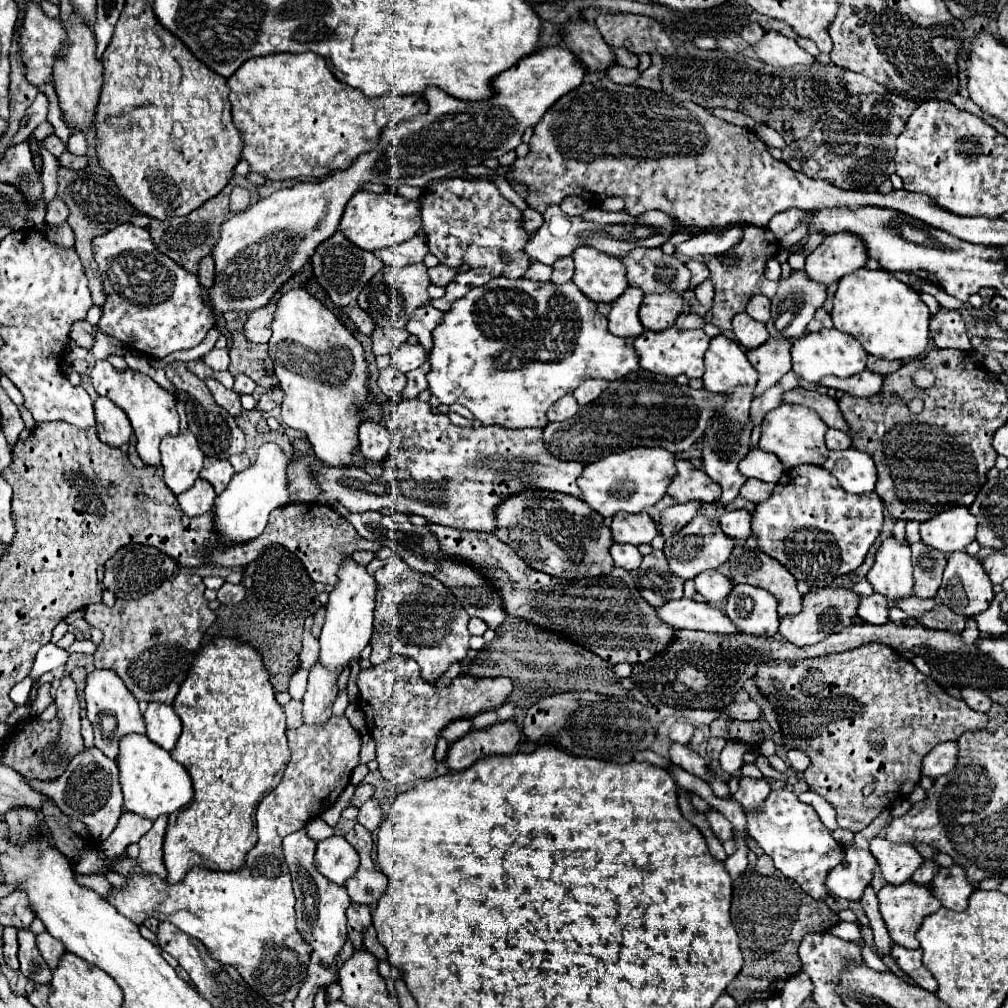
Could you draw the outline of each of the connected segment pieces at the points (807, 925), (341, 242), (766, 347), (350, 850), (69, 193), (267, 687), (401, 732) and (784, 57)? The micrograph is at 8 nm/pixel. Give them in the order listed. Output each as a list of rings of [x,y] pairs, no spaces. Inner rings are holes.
[[[766,854],[758,856],[758,860],[754,864],[750,864],[732,882],[732,886],[734,886],[734,890],[732,890],[730,918],[732,918],[732,926],[738,932],[738,938],[740,938],[740,950],[744,954],[744,966],[742,966],[740,974],[734,978],[734,982],[730,982],[726,992],[730,996],[734,996],[738,1006],[744,1006],[750,1000],[766,1000],[766,998],[780,994],[784,982],[790,976],[798,974],[802,968],[802,962],[798,958],[798,946],[800,946],[802,938],[806,934],[826,932],[828,928],[838,924],[840,918],[836,912],[832,912],[828,908],[826,902],[812,902],[812,898],[806,898],[806,894],[802,894],[800,886],[794,886],[794,882],[790,882],[782,874],[778,874],[778,870],[774,870],[774,864],[770,862],[770,856],[766,856]]]
[[[336,232],[332,238],[328,238],[326,242],[322,242],[322,246],[318,246],[314,258],[312,258],[312,268],[314,268],[314,276],[318,280],[318,284],[326,290],[326,294],[330,296],[330,300],[336,306],[348,306],[354,304],[360,290],[364,288],[364,284],[382,268],[384,264],[378,262],[378,258],[372,252],[360,250],[358,246],[354,246],[344,234]]]
[[[768,338],[768,342],[748,352],[750,364],[760,374],[754,396],[774,386],[786,372],[792,370],[792,356],[790,356],[792,344],[794,344],[792,338]]]
[[[334,834],[316,844],[314,862],[330,882],[344,884],[358,868],[358,852],[344,836]]]
[[[96,166],[96,170],[66,170],[66,168],[60,168],[58,172],[58,196],[68,204],[70,208],[70,216],[68,216],[68,224],[72,226],[74,234],[76,234],[76,252],[84,264],[84,270],[86,270],[86,276],[90,280],[90,290],[92,290],[92,298],[94,298],[94,304],[96,306],[102,306],[106,296],[104,296],[104,290],[102,290],[102,280],[100,280],[100,274],[98,274],[98,266],[94,262],[94,256],[92,256],[92,240],[96,236],[102,236],[106,234],[108,230],[114,230],[116,226],[124,224],[130,220],[134,208],[120,196],[116,184],[112,182],[110,174]]]
[[[218,638],[202,646],[172,702],[182,720],[182,734],[170,752],[180,762],[194,784],[192,802],[168,820],[164,838],[164,862],[168,868],[168,882],[178,882],[192,866],[206,866],[210,870],[232,872],[244,864],[246,852],[256,844],[254,812],[256,804],[278,786],[290,748],[286,742],[286,716],[274,698],[270,674],[258,650],[242,644],[238,638]]]
[[[394,656],[378,666],[372,666],[368,670],[360,670],[360,674],[356,678],[356,686],[360,690],[358,706],[364,712],[370,736],[376,742],[376,760],[380,764],[380,772],[394,786],[402,786],[408,782],[430,778],[436,772],[434,748],[436,748],[436,740],[438,740],[440,732],[454,720],[474,718],[480,712],[500,708],[514,688],[512,680],[506,676],[474,678],[470,674],[460,674],[446,688],[436,688],[436,682],[424,682],[420,678],[418,664],[406,656]]]
[[[764,32],[762,40],[754,46],[756,56],[770,66],[798,66],[798,64],[814,64],[814,56],[804,52],[792,38],[786,38],[780,32]]]

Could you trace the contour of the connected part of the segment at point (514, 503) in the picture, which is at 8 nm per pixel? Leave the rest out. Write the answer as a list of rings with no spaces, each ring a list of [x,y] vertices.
[[[526,492],[518,498],[508,498],[498,506],[498,530],[496,536],[512,546],[516,554],[534,570],[566,578],[594,578],[614,570],[610,556],[612,532],[604,524],[604,518],[592,510],[584,500],[570,498],[568,494],[550,494],[550,498],[538,498]]]

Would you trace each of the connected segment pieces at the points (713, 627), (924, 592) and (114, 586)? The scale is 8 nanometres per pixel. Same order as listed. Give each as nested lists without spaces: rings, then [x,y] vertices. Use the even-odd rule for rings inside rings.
[[[672,600],[666,606],[656,608],[658,616],[674,628],[686,630],[704,630],[704,632],[718,632],[718,634],[740,634],[738,626],[718,608],[706,602],[694,600]]]
[[[916,542],[912,544],[912,566],[914,566],[914,594],[918,598],[934,598],[942,582],[946,554],[922,542]]]
[[[128,544],[120,548],[108,562],[106,562],[106,572],[104,572],[104,586],[110,588],[110,592],[116,592],[116,598],[122,600],[132,600],[132,598],[142,598],[148,592],[154,592],[166,578],[172,578],[176,572],[176,562],[166,556],[162,550],[154,546],[140,546],[140,544]]]

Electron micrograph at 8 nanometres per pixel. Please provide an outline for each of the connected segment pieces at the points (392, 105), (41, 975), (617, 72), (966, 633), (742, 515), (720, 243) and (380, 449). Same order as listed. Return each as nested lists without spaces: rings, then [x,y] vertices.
[[[310,52],[250,58],[228,78],[228,88],[234,126],[246,144],[242,158],[254,172],[264,174],[268,180],[324,178],[334,170],[346,168],[358,154],[372,150],[374,144],[378,144],[378,134],[382,134],[386,126],[404,122],[428,110],[420,96],[384,94],[368,98],[360,90],[338,82],[326,62]]]
[[[18,928],[18,962],[20,962],[20,972],[26,978],[38,984],[50,984],[52,970],[38,952],[36,934],[30,928]]]
[[[612,64],[608,70],[604,70],[604,76],[608,76],[616,84],[634,84],[634,80],[638,80],[640,72],[636,68],[628,70],[628,68],[622,68],[618,64]]]
[[[966,617],[966,626],[962,632],[963,642],[971,644],[975,642],[980,635],[980,631],[976,626],[974,617]]]
[[[732,510],[720,516],[720,526],[738,544],[744,544],[746,538],[750,536],[750,514],[748,510]]]
[[[730,226],[722,230],[712,230],[712,232],[702,232],[696,238],[686,240],[684,244],[678,246],[678,254],[696,258],[696,256],[720,256],[726,254],[730,248],[734,248],[742,240],[742,226]]]
[[[364,422],[360,430],[360,452],[370,462],[382,462],[390,448],[390,432],[382,424]]]

